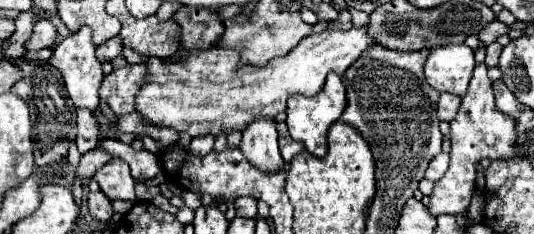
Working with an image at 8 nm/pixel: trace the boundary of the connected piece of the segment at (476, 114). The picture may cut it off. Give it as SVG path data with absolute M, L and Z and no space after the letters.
M478 64L474 68L470 86L466 96L462 98L460 110L456 112L456 118L450 122L450 140L452 140L452 150L450 150L450 168L448 172L434 184L434 192L430 196L428 212L432 216L440 214L464 214L470 208L470 200L474 194L474 184L476 184L476 166L482 158L508 158L514 156L514 120L510 116L504 116L502 112L496 110L494 104L494 94L492 94L492 80L486 74L486 64Z

